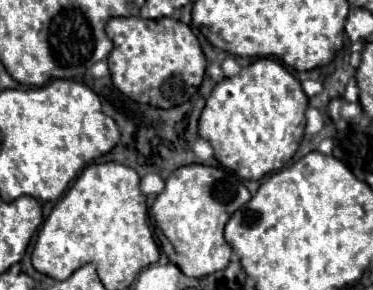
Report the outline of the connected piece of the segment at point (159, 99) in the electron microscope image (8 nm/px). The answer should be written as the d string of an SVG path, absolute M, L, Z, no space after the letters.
M111 18L107 22L107 36L113 42L113 50L109 54L113 86L127 98L139 104L151 102L151 106L157 108L173 108L189 102L189 98L199 90L207 60L197 36L187 24L175 18Z

